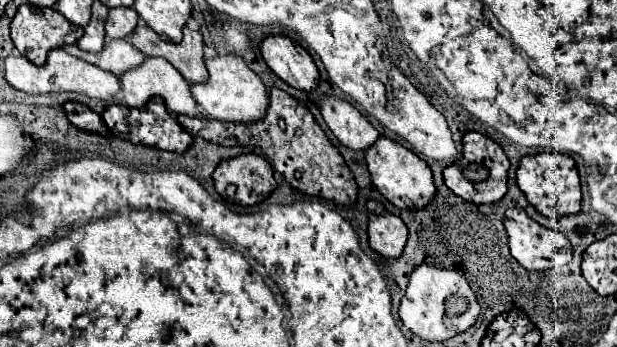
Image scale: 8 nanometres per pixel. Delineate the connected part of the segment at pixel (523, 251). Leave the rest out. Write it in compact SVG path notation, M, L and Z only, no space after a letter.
M508 209L506 217L504 217L504 227L506 227L508 237L510 237L510 243L508 243L510 253L522 267L526 267L530 271L544 271L544 269L562 267L562 265L570 263L572 245L570 245L568 237L564 233L542 227L540 223L530 219L524 209Z

